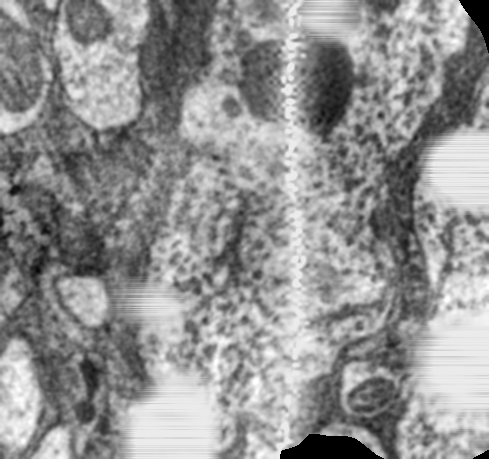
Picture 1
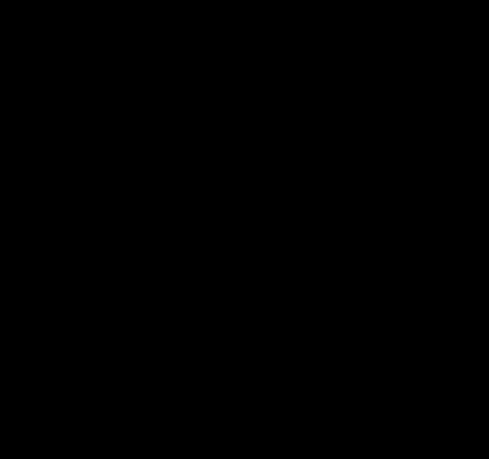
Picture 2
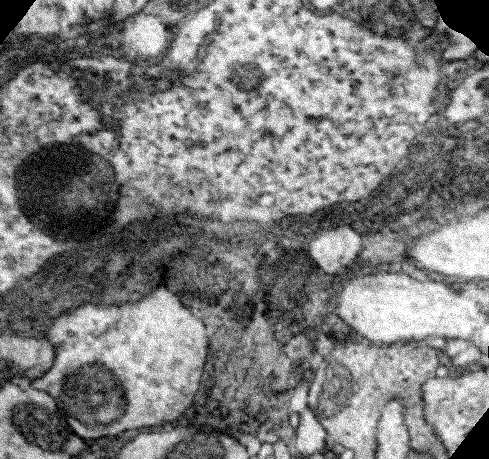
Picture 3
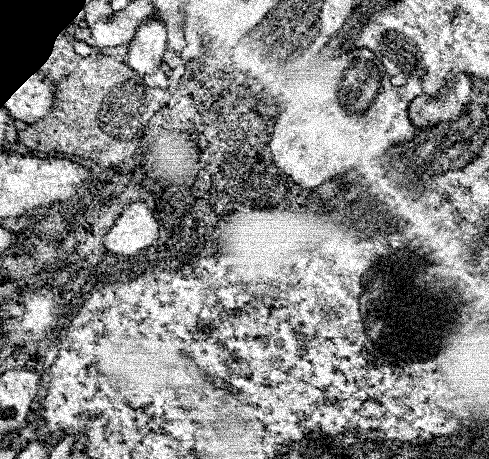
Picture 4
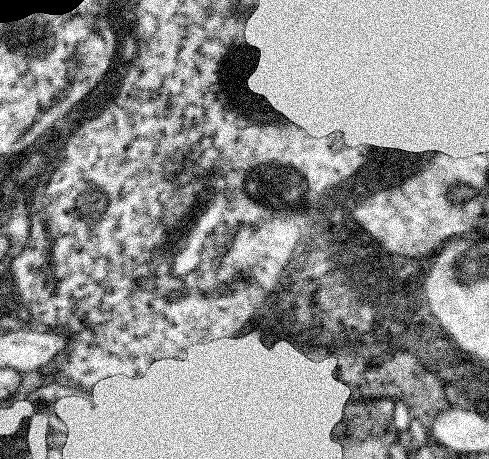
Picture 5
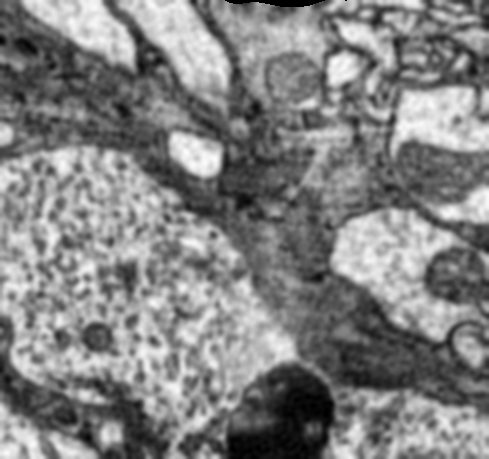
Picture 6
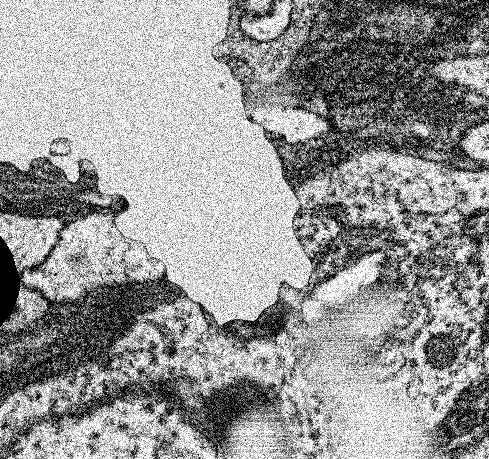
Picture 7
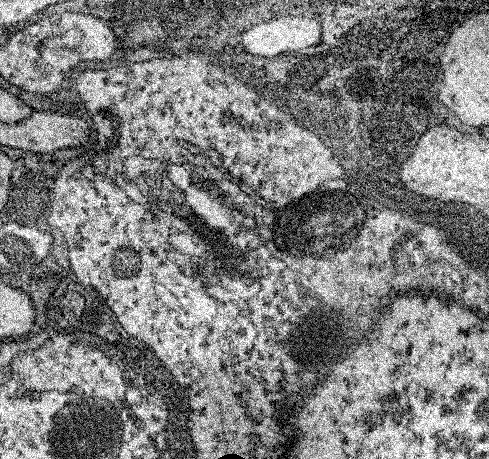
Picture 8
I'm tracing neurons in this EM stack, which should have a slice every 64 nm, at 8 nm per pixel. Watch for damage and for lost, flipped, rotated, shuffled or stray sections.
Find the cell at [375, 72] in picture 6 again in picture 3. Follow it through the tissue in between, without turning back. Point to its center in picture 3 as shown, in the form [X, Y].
[281, 455]

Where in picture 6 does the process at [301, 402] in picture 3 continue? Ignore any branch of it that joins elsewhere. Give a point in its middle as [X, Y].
[328, 111]

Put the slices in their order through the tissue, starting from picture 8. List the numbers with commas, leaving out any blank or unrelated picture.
8, 7, 5, 1, 4, 6, 3

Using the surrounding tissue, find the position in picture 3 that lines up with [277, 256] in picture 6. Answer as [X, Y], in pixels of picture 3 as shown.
[205, 259]

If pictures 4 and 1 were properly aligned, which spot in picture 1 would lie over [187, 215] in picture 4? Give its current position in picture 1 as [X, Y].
[109, 243]

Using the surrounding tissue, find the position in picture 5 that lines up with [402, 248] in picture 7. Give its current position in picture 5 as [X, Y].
[151, 292]

